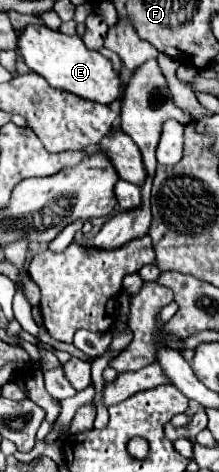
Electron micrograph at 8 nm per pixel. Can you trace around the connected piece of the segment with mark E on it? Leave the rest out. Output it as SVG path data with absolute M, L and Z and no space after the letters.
M27 25L17 35L17 51L31 71L39 73L51 87L75 93L83 99L109 105L121 97L121 79L113 71L111 61L107 61L99 51L85 47L81 37L69 37L47 25Z

